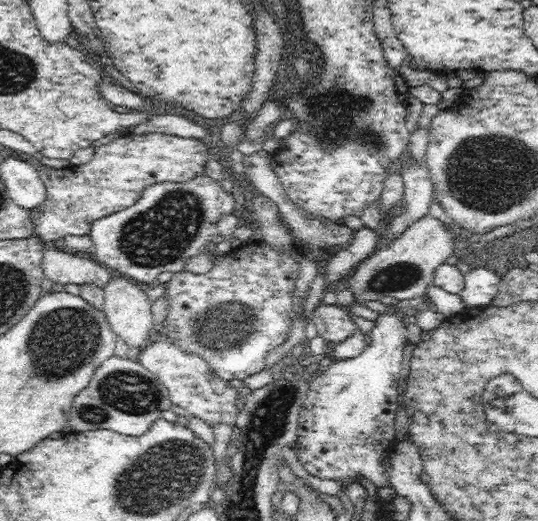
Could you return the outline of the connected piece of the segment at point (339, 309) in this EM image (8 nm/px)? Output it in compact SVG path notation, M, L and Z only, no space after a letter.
M320 303L314 309L312 322L317 327L318 336L324 338L325 342L339 343L358 331L348 308L337 304Z

